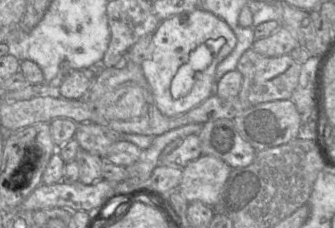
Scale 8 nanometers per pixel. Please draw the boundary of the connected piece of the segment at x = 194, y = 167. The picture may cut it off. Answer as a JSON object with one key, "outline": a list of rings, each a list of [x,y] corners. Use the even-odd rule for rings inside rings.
{"outline":[[[201,155],[183,169],[178,191],[189,203],[199,201],[213,207],[231,170],[223,160],[211,155]]]}

